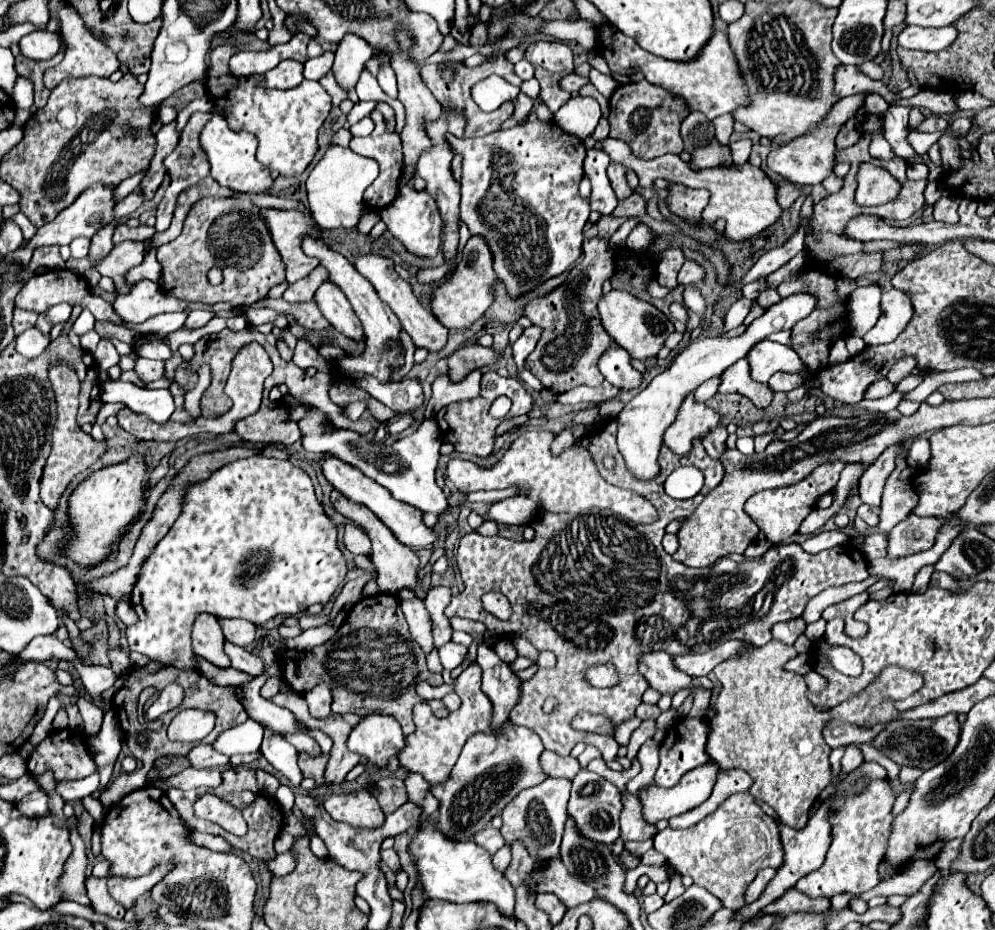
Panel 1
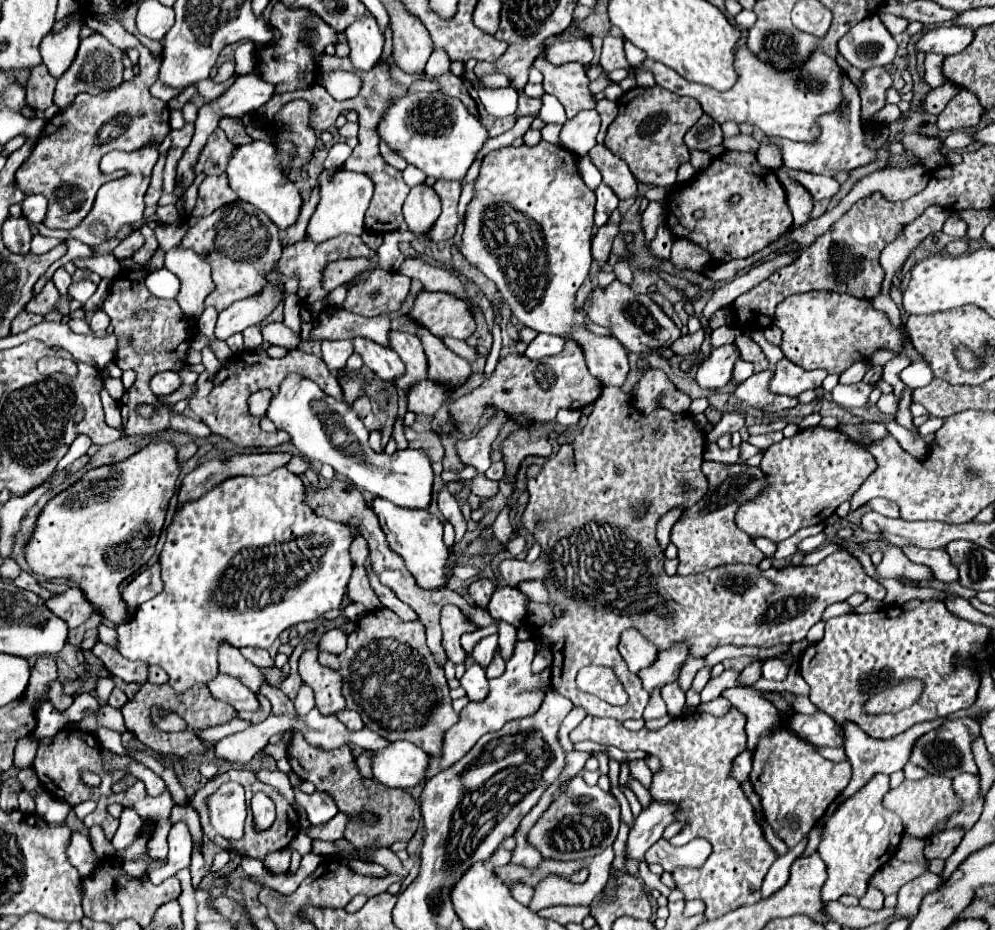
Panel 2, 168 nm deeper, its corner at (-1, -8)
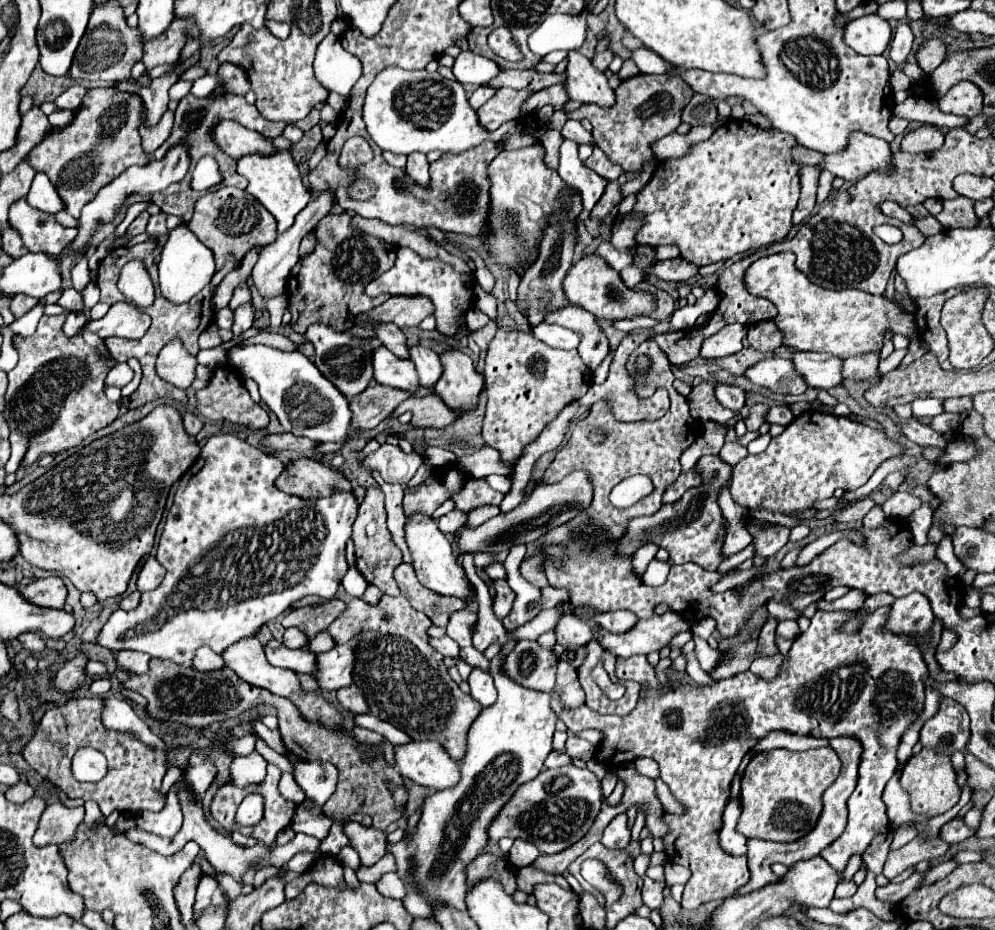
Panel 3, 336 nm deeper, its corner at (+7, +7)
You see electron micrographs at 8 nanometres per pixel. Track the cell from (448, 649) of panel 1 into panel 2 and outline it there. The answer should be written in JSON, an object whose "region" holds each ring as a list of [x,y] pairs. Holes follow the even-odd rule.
{"region":[[[478,664],[468,666],[462,680],[460,680],[460,686],[466,690],[466,696],[472,702],[486,700],[486,696],[488,696],[488,678],[484,674],[484,668],[480,668]]]}

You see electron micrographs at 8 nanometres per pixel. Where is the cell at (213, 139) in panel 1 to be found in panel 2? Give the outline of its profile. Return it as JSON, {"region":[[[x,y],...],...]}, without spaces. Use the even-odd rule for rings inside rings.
{"region":[[[254,140],[252,144],[246,146],[238,146],[230,158],[226,172],[232,190],[240,196],[240,200],[260,208],[280,230],[286,230],[296,224],[302,208],[302,196],[294,182],[288,180],[286,172],[280,168],[280,158],[274,146],[260,140]]]}

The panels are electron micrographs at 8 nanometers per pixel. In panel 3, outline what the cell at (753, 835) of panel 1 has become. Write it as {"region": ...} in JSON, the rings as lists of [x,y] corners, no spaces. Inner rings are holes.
{"region":[[[878,607],[872,613],[860,611],[816,611],[812,617],[812,625],[800,633],[790,649],[788,661],[782,665],[780,675],[774,681],[762,681],[754,673],[744,671],[740,675],[734,675],[730,679],[718,681],[714,687],[702,687],[696,685],[688,675],[678,675],[670,669],[666,669],[668,679],[682,679],[686,687],[676,687],[670,683],[670,693],[658,695],[658,681],[654,677],[654,667],[648,665],[646,657],[628,657],[616,661],[616,675],[620,679],[632,679],[638,683],[648,683],[650,693],[644,701],[638,701],[636,709],[624,717],[620,715],[600,715],[592,711],[590,707],[580,707],[574,711],[564,711],[554,697],[554,709],[558,717],[566,723],[568,729],[600,729],[604,731],[606,739],[602,747],[598,747],[596,757],[600,763],[604,763],[608,769],[618,767],[622,761],[632,761],[638,757],[652,757],[660,765],[660,777],[670,787],[672,795],[680,801],[680,805],[686,809],[682,815],[668,815],[664,817],[664,823],[668,825],[668,833],[662,837],[664,851],[670,861],[684,865],[692,871],[692,877],[684,885],[684,897],[682,907],[684,909],[698,909],[700,905],[708,901],[728,899],[736,895],[748,881],[750,881],[750,869],[746,855],[734,857],[726,853],[720,847],[718,835],[722,829],[722,815],[724,807],[730,801],[730,783],[736,775],[736,769],[742,761],[742,757],[764,737],[764,733],[772,729],[788,729],[792,733],[804,733],[814,737],[858,737],[862,741],[864,753],[860,761],[860,779],[854,789],[854,793],[848,799],[848,825],[844,833],[828,845],[828,849],[822,849],[822,857],[840,873],[846,869],[852,855],[862,855],[872,839],[876,835],[890,831],[890,821],[886,815],[886,805],[882,801],[882,791],[886,781],[894,775],[898,759],[896,759],[896,747],[900,741],[900,733],[908,729],[908,725],[916,719],[916,713],[920,713],[920,705],[924,705],[924,687],[928,673],[928,663],[924,659],[924,643],[938,643],[942,633],[942,619],[934,619],[930,637],[912,637],[912,635],[898,635],[886,629],[890,607]],[[850,619],[860,619],[860,629],[854,633],[844,633],[842,627]],[[862,663],[866,663],[866,673],[862,675]],[[606,751],[614,751],[610,759],[606,759]]]}

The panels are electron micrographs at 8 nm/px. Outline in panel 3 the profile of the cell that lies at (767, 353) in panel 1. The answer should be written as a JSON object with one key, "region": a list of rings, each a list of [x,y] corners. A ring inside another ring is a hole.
{"region":[[[794,351],[792,363],[808,387],[832,389],[842,383],[842,359],[838,357],[832,357],[828,353]]]}

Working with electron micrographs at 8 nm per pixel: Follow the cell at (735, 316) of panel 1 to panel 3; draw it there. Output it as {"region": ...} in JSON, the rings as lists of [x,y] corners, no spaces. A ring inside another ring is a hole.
{"region":[[[734,323],[720,329],[716,335],[706,339],[700,349],[700,357],[706,359],[718,359],[718,357],[730,357],[742,349],[742,339],[746,335],[748,327]]]}

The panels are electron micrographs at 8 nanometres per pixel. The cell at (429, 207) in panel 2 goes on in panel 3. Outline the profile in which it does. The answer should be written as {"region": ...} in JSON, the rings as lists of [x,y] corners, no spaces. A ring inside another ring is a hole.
{"region":[[[412,153],[408,155],[408,163],[406,163],[406,173],[408,177],[422,189],[432,191],[432,183],[430,183],[430,175],[428,175],[428,161],[426,155],[420,153]]]}

